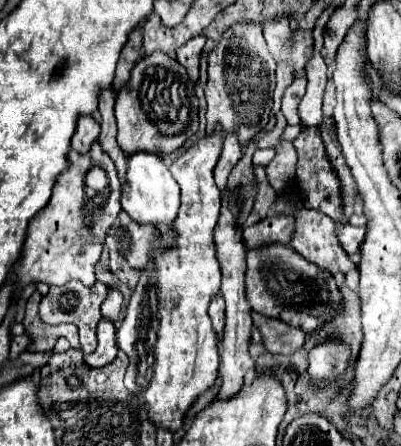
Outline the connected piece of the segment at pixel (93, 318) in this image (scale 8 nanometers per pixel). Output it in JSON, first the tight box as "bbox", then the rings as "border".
{"bbox":[39,281,107,353],"border":[[[69,281],[67,285],[51,285],[49,293],[41,299],[39,303],[39,315],[45,323],[49,325],[61,325],[61,323],[75,323],[79,327],[79,341],[81,341],[81,351],[83,353],[93,353],[95,345],[97,345],[97,337],[95,337],[95,329],[97,323],[101,319],[99,313],[99,305],[107,295],[107,285],[103,283],[95,283],[93,287],[85,287],[81,281]]]}

